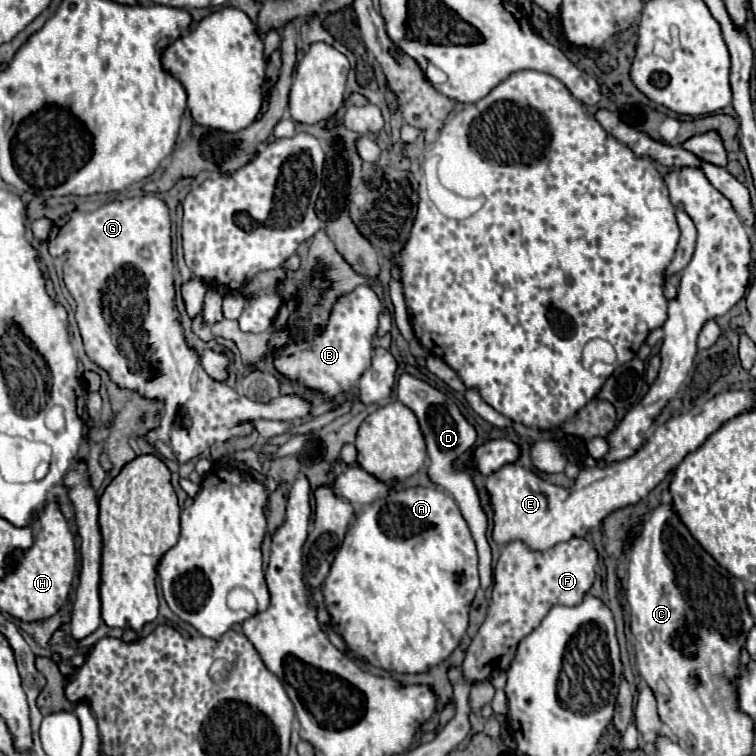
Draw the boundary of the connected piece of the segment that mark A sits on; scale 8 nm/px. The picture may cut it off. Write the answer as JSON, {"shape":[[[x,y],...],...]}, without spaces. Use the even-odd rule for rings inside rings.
{"shape":[[[410,487],[410,489],[402,489],[402,491],[394,491],[382,499],[376,499],[372,503],[368,503],[360,515],[354,517],[354,521],[348,525],[346,537],[342,541],[342,547],[338,549],[332,565],[330,565],[330,573],[324,581],[324,601],[326,601],[326,609],[332,617],[332,625],[336,627],[336,631],[340,633],[340,637],[344,639],[344,643],[348,645],[350,651],[354,651],[358,657],[366,659],[370,665],[386,669],[386,671],[396,671],[396,673],[418,673],[418,671],[426,671],[432,665],[438,665],[440,661],[444,661],[460,643],[462,635],[466,633],[468,627],[468,611],[472,605],[472,599],[478,591],[478,553],[476,553],[476,545],[474,539],[470,535],[470,529],[466,527],[466,521],[456,505],[456,501],[444,493],[442,489],[436,487]]]}

